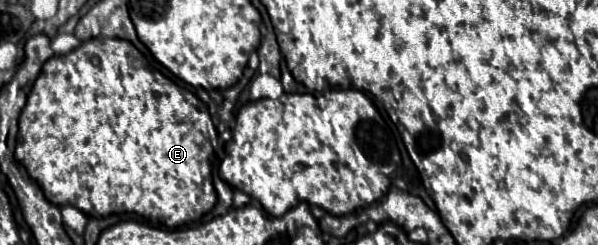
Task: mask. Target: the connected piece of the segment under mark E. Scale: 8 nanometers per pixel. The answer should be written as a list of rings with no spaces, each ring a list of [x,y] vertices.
[[[94,37],[74,51],[66,55],[50,57],[38,79],[34,81],[34,87],[28,95],[28,101],[20,113],[20,131],[18,131],[18,143],[16,143],[16,159],[26,167],[28,175],[42,187],[46,199],[50,203],[64,207],[72,205],[80,211],[86,211],[90,217],[106,217],[112,213],[138,213],[148,219],[162,221],[166,227],[182,227],[194,221],[200,221],[202,215],[206,215],[218,201],[214,185],[212,185],[212,165],[210,159],[214,157],[214,149],[210,138],[219,137],[204,101],[200,101],[192,91],[176,85],[174,81],[166,79],[159,71],[148,65],[148,61],[142,57],[142,53],[126,39],[112,39],[112,37]]]

